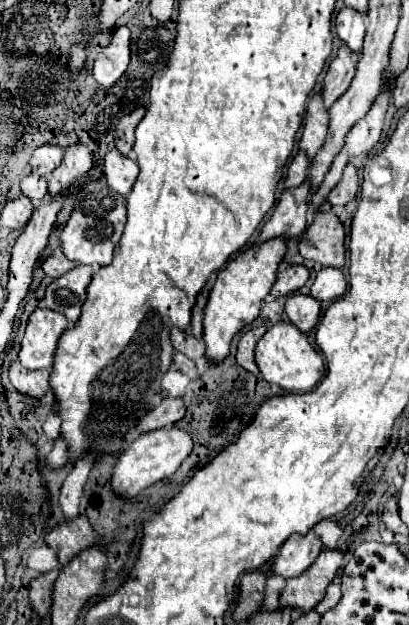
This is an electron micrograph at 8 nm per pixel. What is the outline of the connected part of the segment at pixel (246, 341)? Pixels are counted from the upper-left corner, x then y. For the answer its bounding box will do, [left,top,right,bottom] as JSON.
[237,327,265,377]

